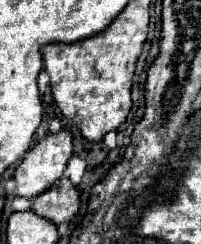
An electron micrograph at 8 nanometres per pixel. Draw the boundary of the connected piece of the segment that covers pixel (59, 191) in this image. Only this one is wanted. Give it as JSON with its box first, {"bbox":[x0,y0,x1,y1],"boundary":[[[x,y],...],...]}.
{"bbox":[31,177,79,225],"boundary":[[[61,177],[31,201],[31,211],[53,221],[55,225],[71,221],[79,211],[79,191],[67,177]]]}

